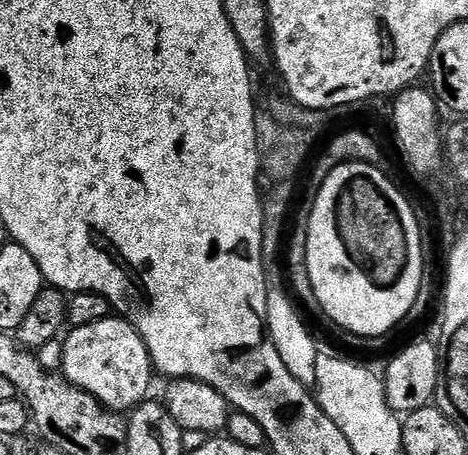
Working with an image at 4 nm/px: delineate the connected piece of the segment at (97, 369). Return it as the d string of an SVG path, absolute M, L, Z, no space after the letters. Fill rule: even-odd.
M111 316L96 324L76 326L64 338L61 373L84 392L96 396L100 404L115 412L130 412L147 401L150 381L156 371L144 340L121 316Z

